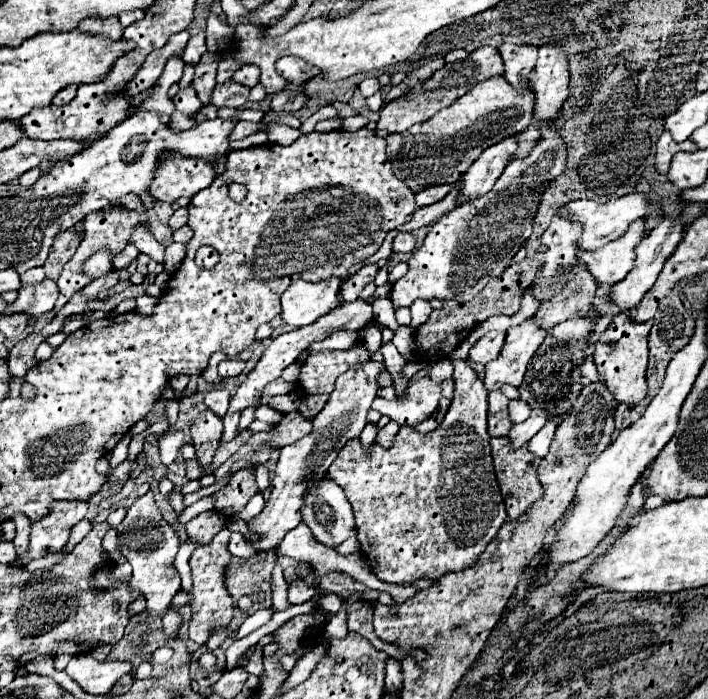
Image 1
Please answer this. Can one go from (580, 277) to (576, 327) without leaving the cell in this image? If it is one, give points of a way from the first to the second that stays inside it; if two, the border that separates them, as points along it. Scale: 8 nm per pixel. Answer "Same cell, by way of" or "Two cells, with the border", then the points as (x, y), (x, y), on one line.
Two cells, with the border (550, 331), (557, 324), (565, 320), (580, 316), (585, 317), (594, 307)

